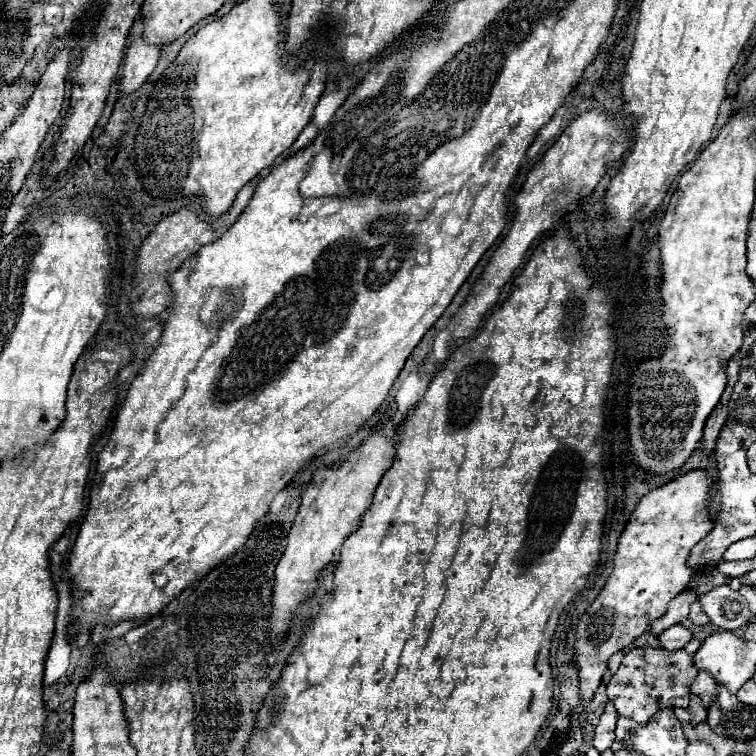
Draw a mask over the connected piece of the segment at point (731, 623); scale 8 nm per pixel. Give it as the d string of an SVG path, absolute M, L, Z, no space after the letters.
M717 586L711 592L701 594L699 602L701 602L703 612L709 616L709 622L713 626L717 626L719 630L739 630L739 626L745 626L749 620L749 606L747 606L745 598L739 592L731 590L729 586Z

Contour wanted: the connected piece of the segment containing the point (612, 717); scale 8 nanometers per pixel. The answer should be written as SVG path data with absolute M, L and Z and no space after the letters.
M607 702L605 706L605 712L595 728L595 738L593 738L593 746L603 752L607 750L613 740L615 740L615 724L617 724L617 710L613 708L613 702Z

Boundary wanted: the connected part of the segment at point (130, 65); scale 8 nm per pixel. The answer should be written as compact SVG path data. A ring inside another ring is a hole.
M141 38L141 42L133 42L127 48L127 54L123 60L123 72L121 72L121 80L119 80L119 90L123 94L135 92L147 80L147 76L157 66L159 50L161 50L159 46L147 44L147 42L143 42L143 38Z

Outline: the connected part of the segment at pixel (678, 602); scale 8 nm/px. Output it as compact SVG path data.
M683 590L679 596L675 596L675 600L671 602L671 606L667 608L665 616L661 620L655 620L651 624L651 632L653 634L661 634L663 630L667 630L669 626L673 624L679 624L681 620L687 618L687 612L689 612L689 606L697 600L697 592L695 590Z

